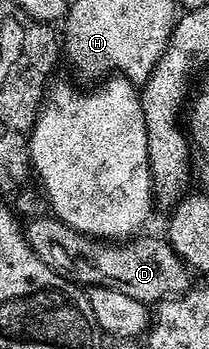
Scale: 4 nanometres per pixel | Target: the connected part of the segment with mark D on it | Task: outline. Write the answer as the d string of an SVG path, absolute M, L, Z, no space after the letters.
M53 215L34 217L25 226L24 232L32 251L36 251L36 255L44 259L48 267L83 286L103 285L114 291L121 291L132 299L140 299L147 307L184 295L192 288L191 266L182 261L169 240L161 236L139 235L121 243L111 243L106 239L87 237L85 233L68 227Z

